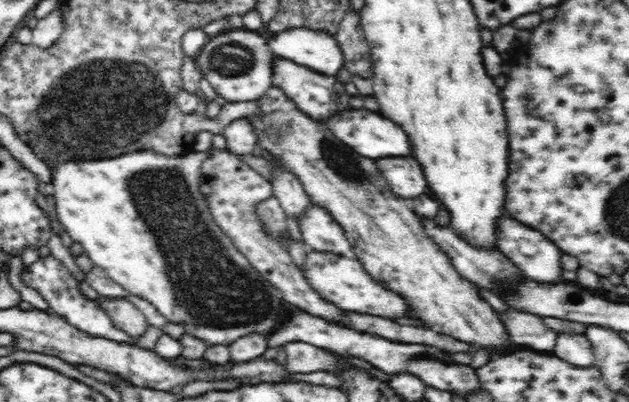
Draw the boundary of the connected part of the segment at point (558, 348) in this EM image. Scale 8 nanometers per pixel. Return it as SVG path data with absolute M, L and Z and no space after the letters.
M557 334L551 354L580 367L593 367L595 364L595 353L583 334Z

